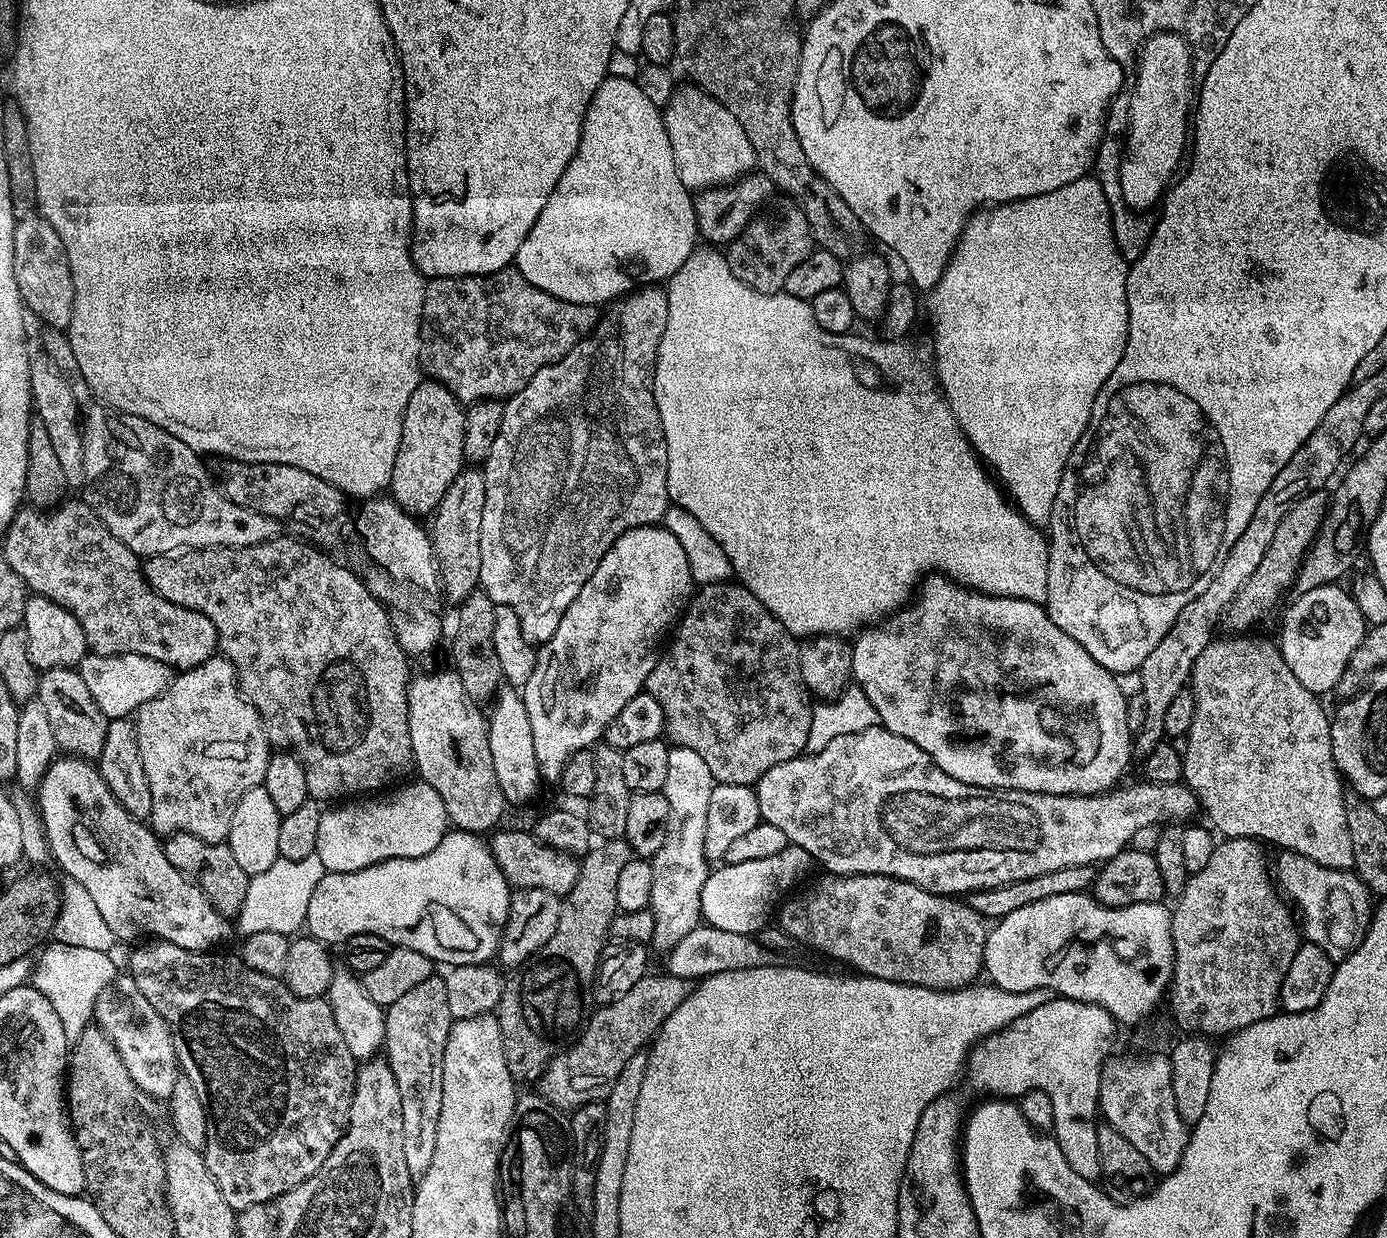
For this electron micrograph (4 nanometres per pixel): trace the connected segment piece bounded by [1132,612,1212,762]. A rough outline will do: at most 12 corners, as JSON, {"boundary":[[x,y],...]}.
{"boundary":[[1190,612],[1138,670],[1146,711],[1133,733],[1143,761],[1163,743],[1166,713],[1211,641]]}

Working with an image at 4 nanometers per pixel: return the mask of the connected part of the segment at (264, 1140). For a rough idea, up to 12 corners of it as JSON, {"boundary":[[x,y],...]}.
{"boundary":[[165,940],[127,971],[208,1110],[237,1213],[348,1131],[327,999]]}

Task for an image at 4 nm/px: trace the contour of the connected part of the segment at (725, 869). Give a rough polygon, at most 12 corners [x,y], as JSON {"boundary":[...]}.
{"boundary":[[789,844],[721,863],[702,886],[710,928],[752,936],[813,867]]}

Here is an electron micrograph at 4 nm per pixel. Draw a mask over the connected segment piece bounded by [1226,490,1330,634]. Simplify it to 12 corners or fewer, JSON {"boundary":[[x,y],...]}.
{"boundary":[[1309,491],[1226,611],[1236,634],[1296,583],[1330,500]]}

